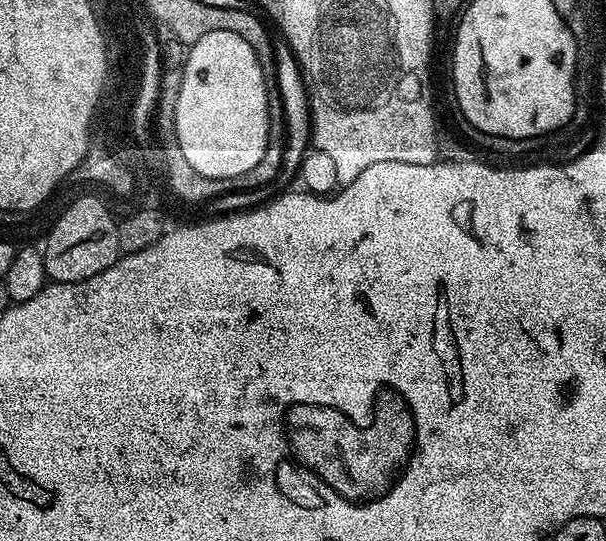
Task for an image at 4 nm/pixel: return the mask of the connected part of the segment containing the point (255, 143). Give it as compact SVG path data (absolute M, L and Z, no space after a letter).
M211 30L190 48L179 86L174 126L187 162L212 180L230 180L259 166L269 141L269 107L255 50L231 34Z

